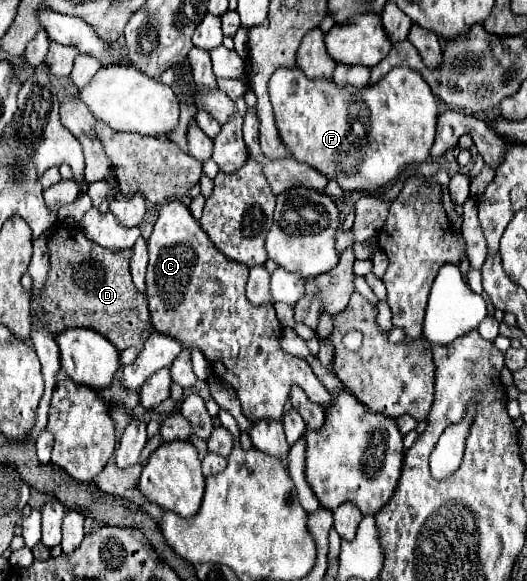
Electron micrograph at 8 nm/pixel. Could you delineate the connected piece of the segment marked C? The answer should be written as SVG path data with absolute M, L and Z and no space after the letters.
M169 201L161 207L159 219L153 227L153 233L147 241L149 245L149 265L147 265L147 299L151 321L157 333L165 333L177 339L183 347L197 347L203 357L211 363L213 373L231 385L237 391L241 401L243 415L251 421L261 419L279 419L283 417L283 405L289 397L289 389L299 385L307 397L321 405L325 411L333 405L333 395L323 387L323 383L313 373L311 365L295 355L287 355L281 345L281 323L275 317L275 309L271 305L255 307L245 297L245 285L249 277L249 267L237 261L229 261L223 253L215 249L207 233L201 229L199 221L193 219L189 209L181 201Z

